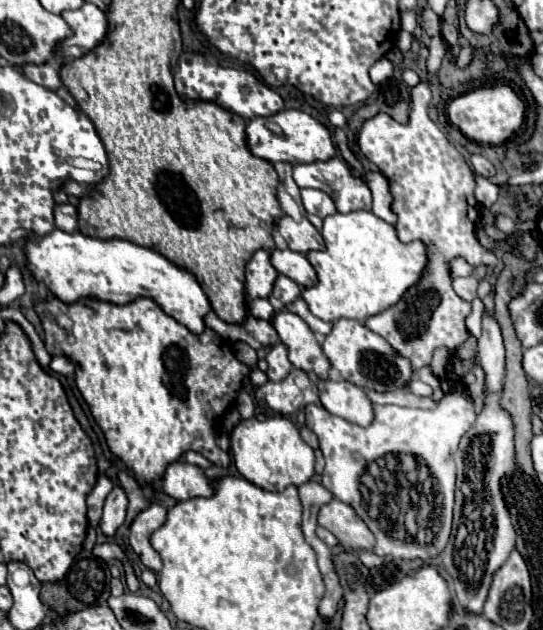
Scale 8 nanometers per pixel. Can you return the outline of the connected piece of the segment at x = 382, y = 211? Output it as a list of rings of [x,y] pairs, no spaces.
[[[367,170],[365,174],[361,174],[361,180],[365,180],[365,184],[369,184],[371,196],[373,196],[373,214],[383,218],[389,224],[395,224],[395,214],[391,212],[391,194],[389,194],[389,186],[385,182],[385,178],[379,172]]]

